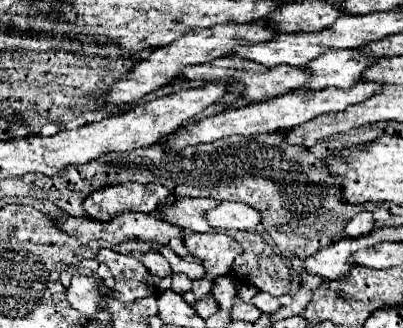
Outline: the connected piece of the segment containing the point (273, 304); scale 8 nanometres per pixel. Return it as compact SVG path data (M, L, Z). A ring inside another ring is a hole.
M257 292L251 300L253 306L257 306L261 312L275 312L279 308L279 300L267 292Z

